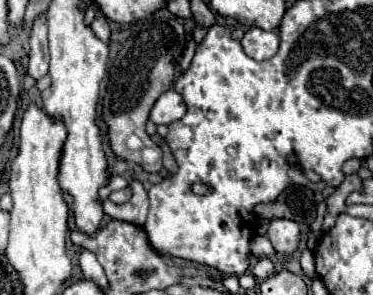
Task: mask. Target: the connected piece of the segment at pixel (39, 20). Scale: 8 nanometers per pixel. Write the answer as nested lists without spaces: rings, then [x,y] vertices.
[[[36,16],[30,32],[28,74],[38,80],[48,72],[48,24],[46,16]]]

